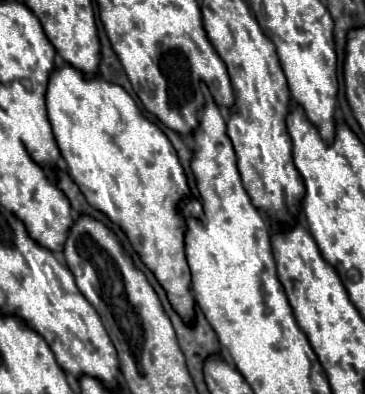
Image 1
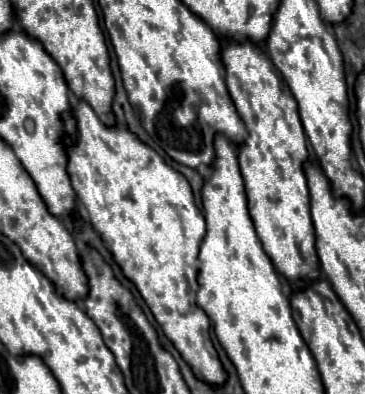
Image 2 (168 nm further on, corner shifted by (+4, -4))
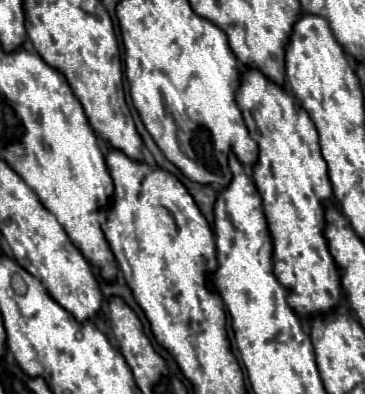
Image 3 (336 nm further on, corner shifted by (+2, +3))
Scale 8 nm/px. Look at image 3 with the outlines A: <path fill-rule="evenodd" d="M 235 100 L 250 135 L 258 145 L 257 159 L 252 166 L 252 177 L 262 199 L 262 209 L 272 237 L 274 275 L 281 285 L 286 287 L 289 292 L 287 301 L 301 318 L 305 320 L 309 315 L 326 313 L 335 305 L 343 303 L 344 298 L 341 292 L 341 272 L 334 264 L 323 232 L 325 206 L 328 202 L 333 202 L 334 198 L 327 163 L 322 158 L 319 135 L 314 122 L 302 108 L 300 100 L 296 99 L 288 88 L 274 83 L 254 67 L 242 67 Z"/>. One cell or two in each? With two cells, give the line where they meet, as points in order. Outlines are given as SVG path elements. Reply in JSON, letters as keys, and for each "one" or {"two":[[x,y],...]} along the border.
{"A":"one"}

